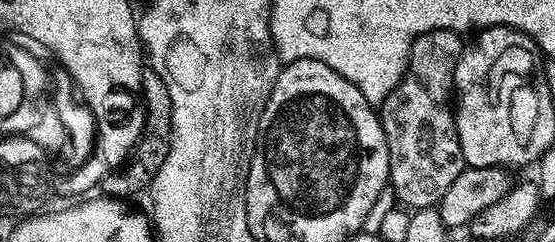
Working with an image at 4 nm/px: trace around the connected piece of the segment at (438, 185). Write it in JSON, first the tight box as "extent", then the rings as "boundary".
{"extent":[378,30,466,211],"boundary":[[[431,30],[418,35],[412,42],[412,50],[408,54],[408,67],[404,69],[402,80],[378,110],[388,149],[390,189],[396,193],[397,203],[405,202],[413,211],[443,203],[446,188],[450,188],[450,184],[454,184],[454,180],[458,180],[458,176],[466,169],[462,148],[458,144],[454,113],[456,69],[458,60],[466,49],[466,42],[460,38],[463,37],[455,30]]]}

